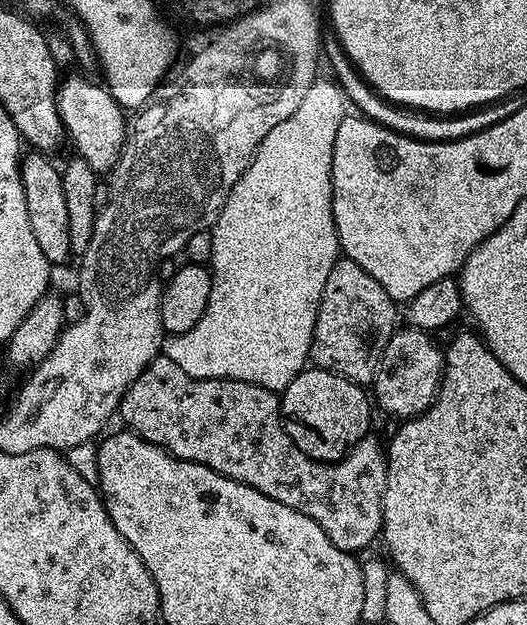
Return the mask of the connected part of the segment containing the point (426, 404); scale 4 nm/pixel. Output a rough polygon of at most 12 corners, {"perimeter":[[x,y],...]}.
{"perimeter":[[394,331],[371,385],[376,407],[432,406],[445,353],[430,333]]}

